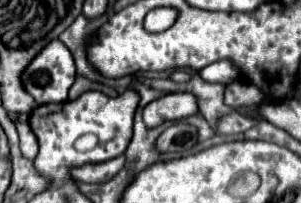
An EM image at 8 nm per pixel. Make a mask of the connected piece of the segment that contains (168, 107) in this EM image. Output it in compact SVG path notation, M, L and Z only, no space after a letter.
M190 92L164 94L144 108L144 122L146 122L146 126L154 128L164 122L174 122L174 120L182 120L186 116L192 116L192 114L196 114L196 110L198 110L198 104L196 104L194 94L190 94Z

